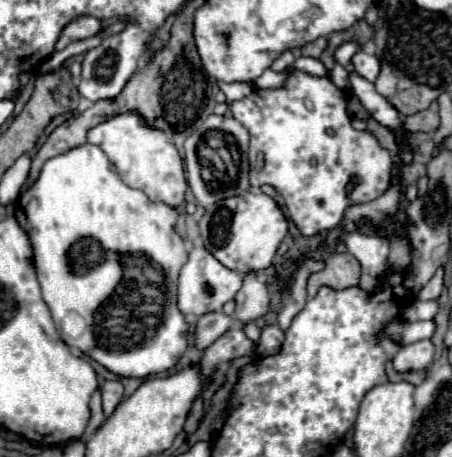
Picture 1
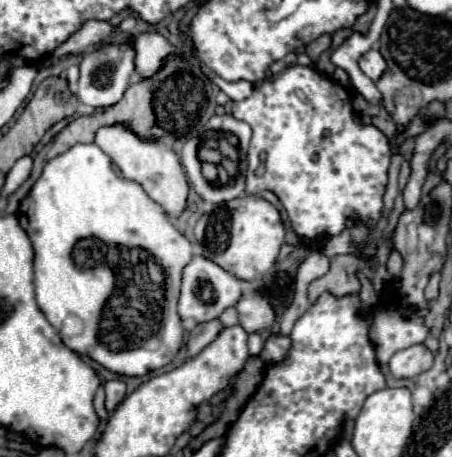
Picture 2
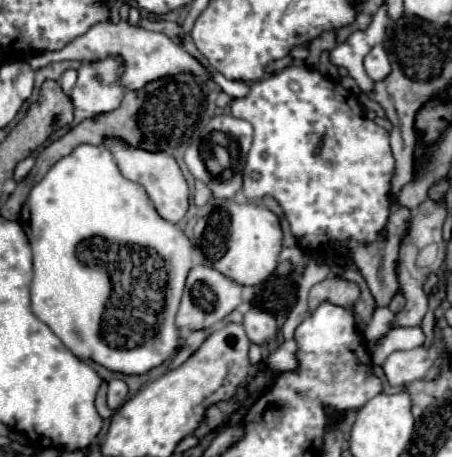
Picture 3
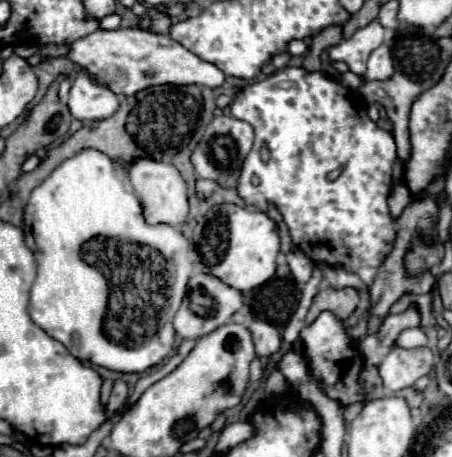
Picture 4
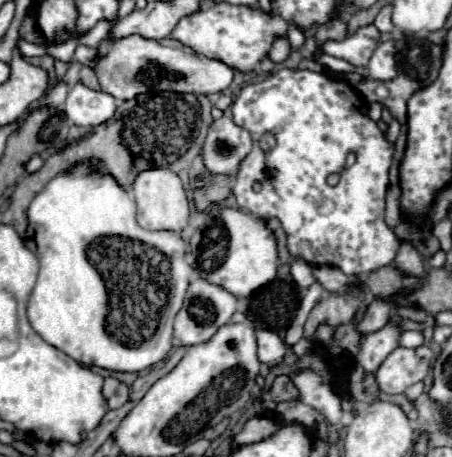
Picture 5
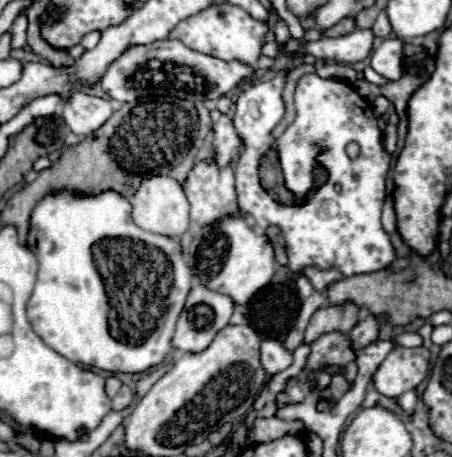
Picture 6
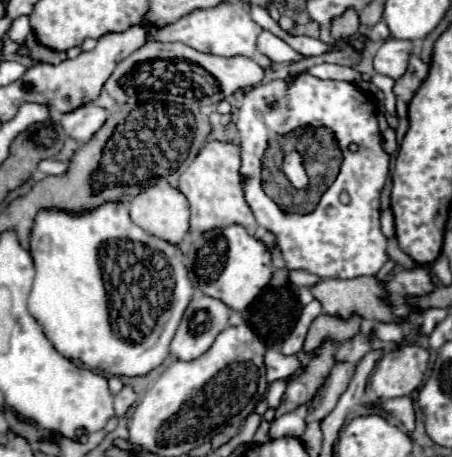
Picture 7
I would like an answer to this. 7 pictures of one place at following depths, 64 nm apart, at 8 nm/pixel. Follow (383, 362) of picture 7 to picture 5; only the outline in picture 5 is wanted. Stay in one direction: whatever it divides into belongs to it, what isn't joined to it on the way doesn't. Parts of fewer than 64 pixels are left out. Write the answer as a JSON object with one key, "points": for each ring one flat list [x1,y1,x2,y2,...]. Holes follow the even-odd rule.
{"points":[[398,346,394,352,388,354,388,358,376,370,376,382,380,392,402,394,408,386,424,380,424,376,430,370,432,358,434,354,428,346,412,350]]}

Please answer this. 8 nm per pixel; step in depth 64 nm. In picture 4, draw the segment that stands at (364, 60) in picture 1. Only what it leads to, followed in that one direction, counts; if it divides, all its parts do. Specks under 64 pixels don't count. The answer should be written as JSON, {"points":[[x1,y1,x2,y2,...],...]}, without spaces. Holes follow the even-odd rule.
{"points":[[386,44,378,46,370,58,368,58,368,70,366,70,366,80,388,80,394,72,390,48]]}

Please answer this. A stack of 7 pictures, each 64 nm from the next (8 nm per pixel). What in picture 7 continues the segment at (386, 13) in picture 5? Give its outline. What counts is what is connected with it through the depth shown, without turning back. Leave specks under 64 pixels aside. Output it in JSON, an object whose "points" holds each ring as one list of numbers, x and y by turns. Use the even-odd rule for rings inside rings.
{"points":[[380,20,376,26,372,26,370,30,368,30,368,40,372,40,372,42,382,42,382,40,388,40,388,36,390,36,390,32,388,32,388,26]]}

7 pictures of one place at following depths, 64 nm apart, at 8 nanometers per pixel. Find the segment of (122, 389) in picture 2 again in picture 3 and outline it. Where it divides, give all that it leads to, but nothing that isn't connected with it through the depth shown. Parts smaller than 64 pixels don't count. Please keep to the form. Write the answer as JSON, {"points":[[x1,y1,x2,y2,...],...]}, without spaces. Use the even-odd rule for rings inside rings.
{"points":[[122,380,108,382,108,408,118,410,128,398,128,386]]}

